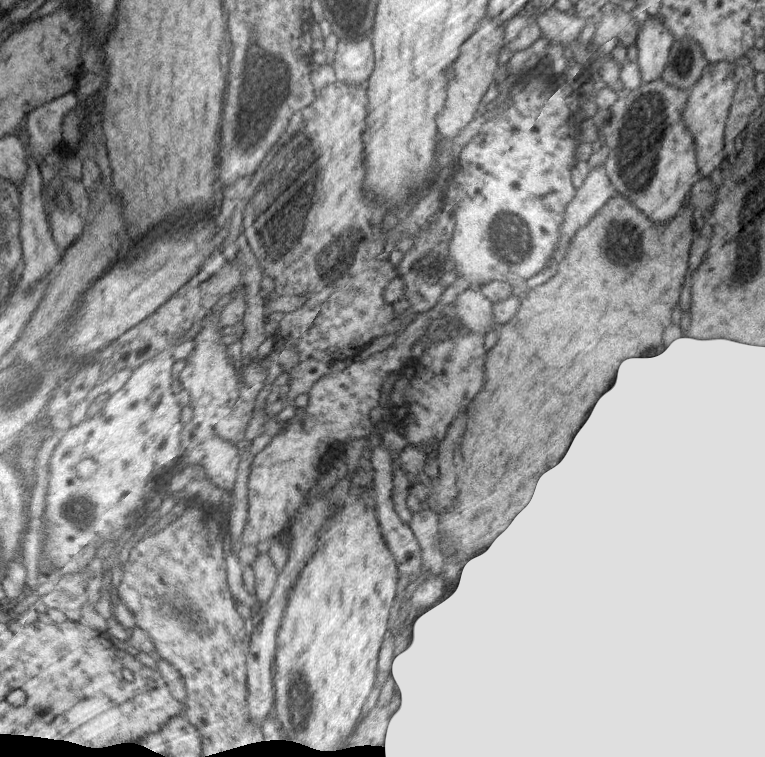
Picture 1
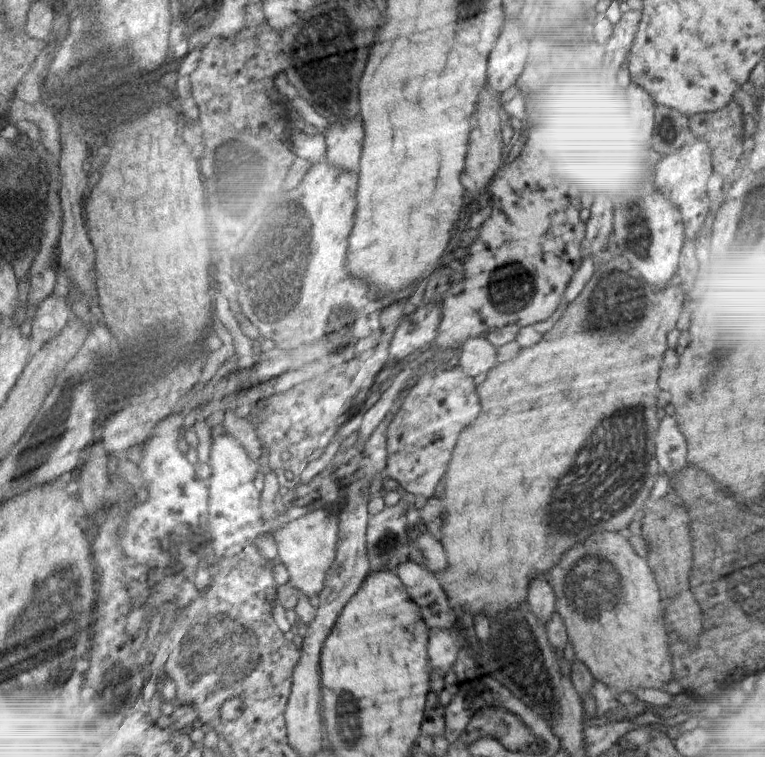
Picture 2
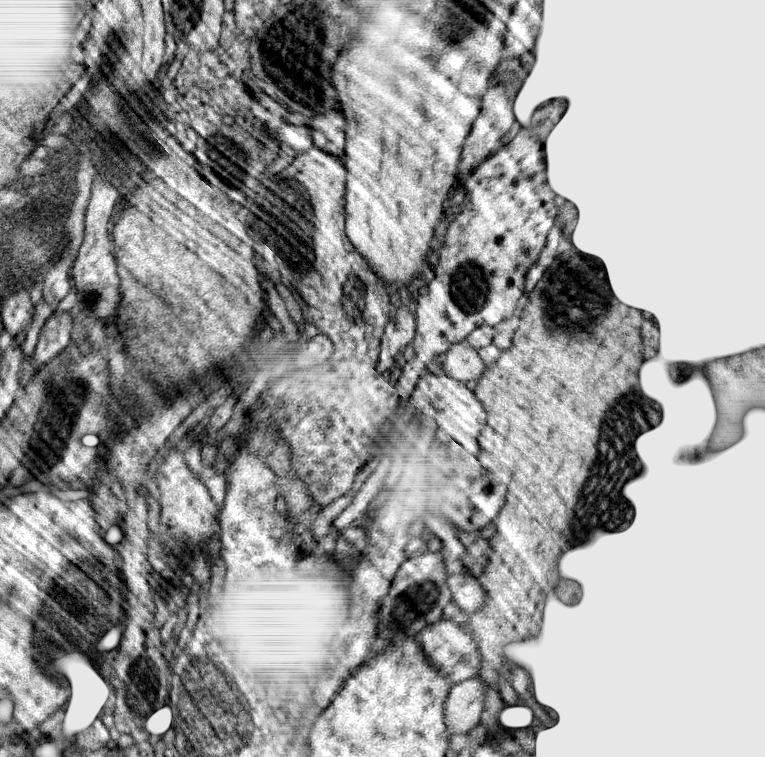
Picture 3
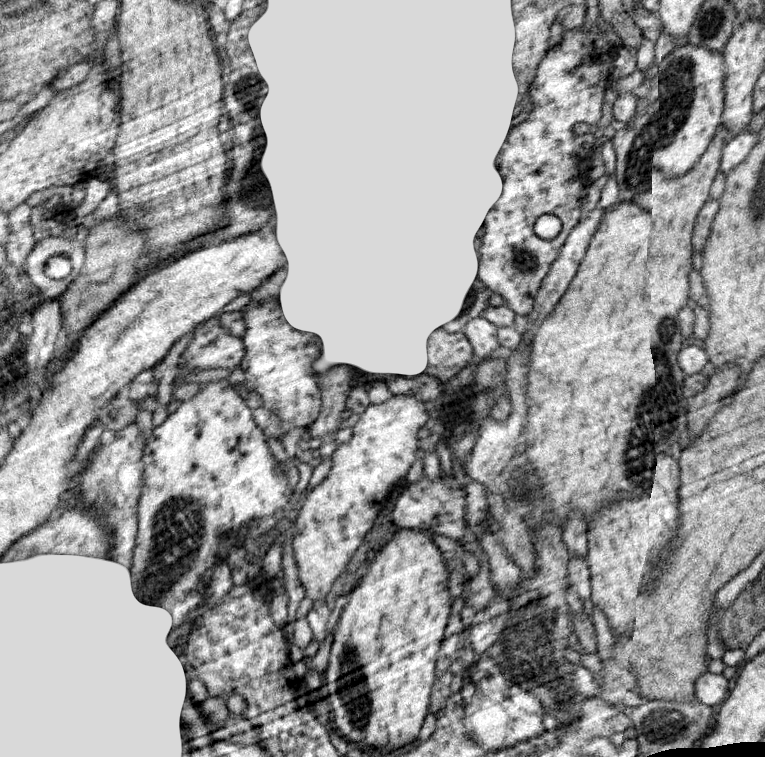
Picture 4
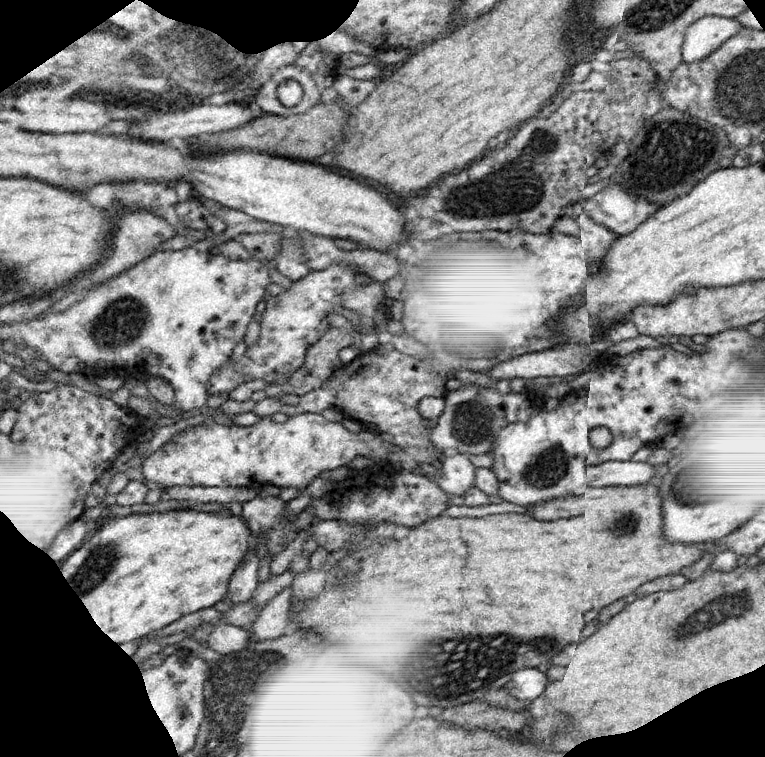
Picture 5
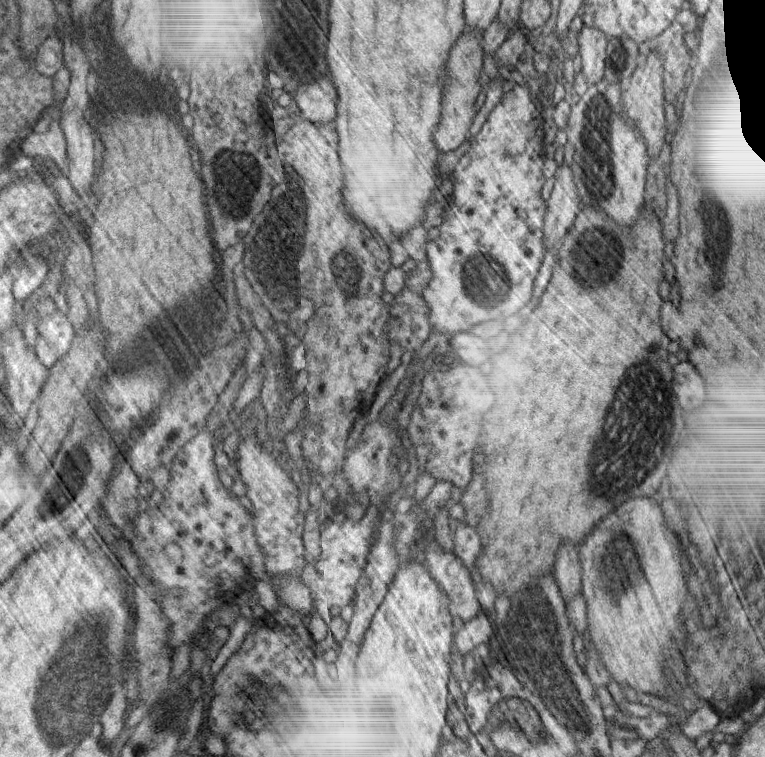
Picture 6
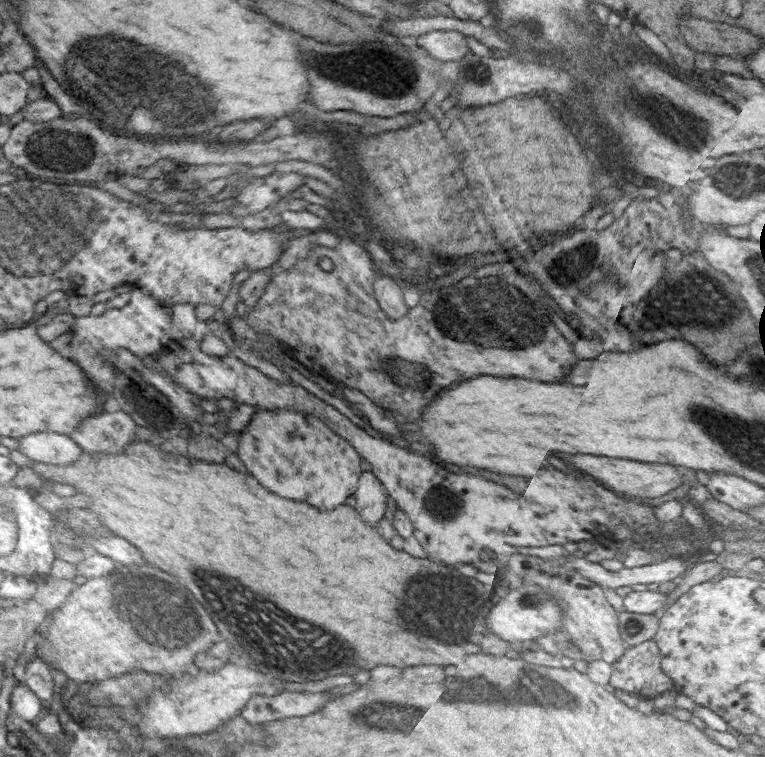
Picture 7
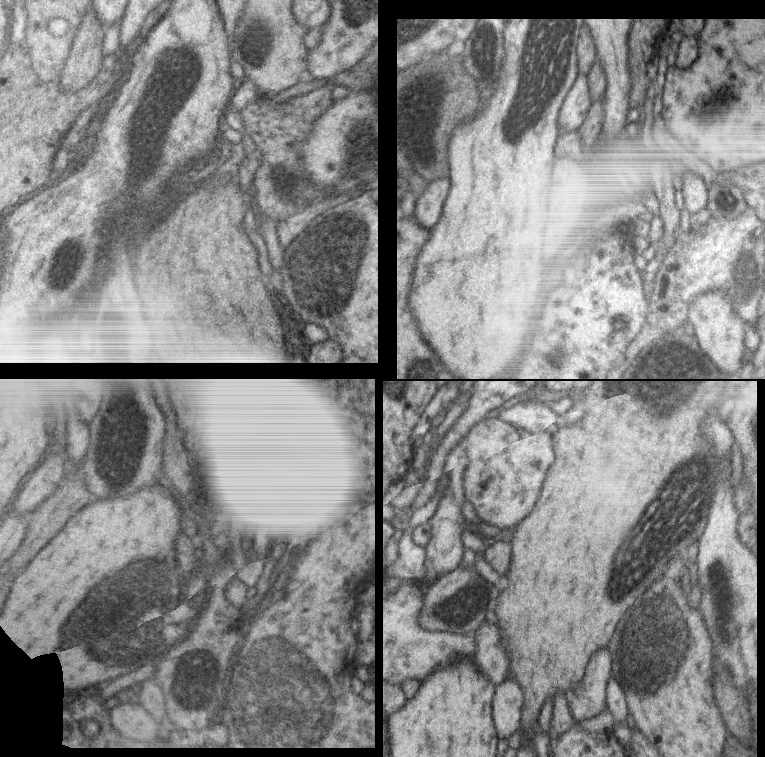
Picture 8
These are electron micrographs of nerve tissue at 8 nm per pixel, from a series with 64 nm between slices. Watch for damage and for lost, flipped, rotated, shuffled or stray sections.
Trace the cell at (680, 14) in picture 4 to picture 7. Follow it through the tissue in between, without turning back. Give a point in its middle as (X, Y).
(648, 603)

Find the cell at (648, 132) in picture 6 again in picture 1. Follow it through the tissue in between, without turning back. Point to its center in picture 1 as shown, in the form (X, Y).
(710, 102)

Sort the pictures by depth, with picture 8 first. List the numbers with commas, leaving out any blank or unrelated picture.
8, 7, 3, 2, 6, 1, 5, 4

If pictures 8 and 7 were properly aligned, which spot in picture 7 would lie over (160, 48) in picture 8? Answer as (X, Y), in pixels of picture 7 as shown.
(713, 114)

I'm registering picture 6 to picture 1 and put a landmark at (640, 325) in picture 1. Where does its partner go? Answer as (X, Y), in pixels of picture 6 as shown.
(636, 321)

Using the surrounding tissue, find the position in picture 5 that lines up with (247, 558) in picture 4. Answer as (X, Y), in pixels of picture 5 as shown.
(137, 397)

